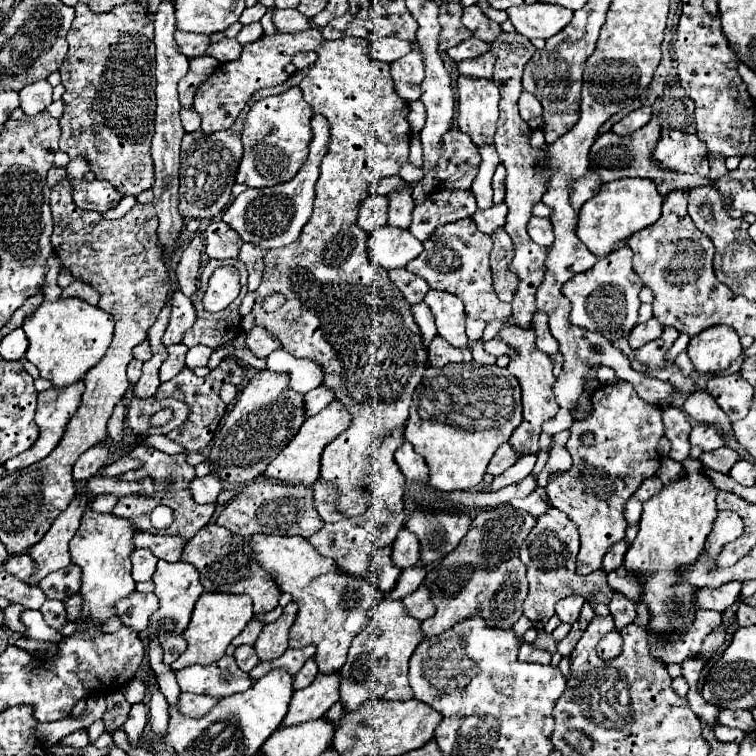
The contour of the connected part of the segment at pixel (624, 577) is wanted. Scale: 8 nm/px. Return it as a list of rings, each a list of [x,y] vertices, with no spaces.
[[[619,567],[615,571],[611,571],[607,575],[607,583],[613,587],[613,591],[623,591],[623,595],[627,595],[629,599],[637,601],[639,599],[639,593],[641,589],[637,587],[637,583],[633,583],[625,571],[625,567]]]

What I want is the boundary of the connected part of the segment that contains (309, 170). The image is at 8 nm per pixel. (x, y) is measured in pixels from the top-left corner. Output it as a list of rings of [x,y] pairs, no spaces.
[[[313,115],[311,129],[313,129],[313,139],[311,139],[307,161],[303,163],[303,167],[291,181],[275,185],[275,187],[247,189],[239,197],[235,197],[231,207],[223,213],[221,219],[231,229],[235,229],[245,243],[255,243],[259,247],[273,249],[273,247],[285,247],[301,235],[313,211],[313,199],[315,199],[313,187],[319,177],[319,163],[323,155],[327,153],[327,143],[329,143],[329,123],[323,115]]]

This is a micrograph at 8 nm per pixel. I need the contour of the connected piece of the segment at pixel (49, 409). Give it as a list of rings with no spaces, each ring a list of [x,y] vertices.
[[[81,379],[75,381],[75,383],[71,383],[71,385],[67,385],[67,387],[51,387],[51,389],[39,393],[39,403],[37,403],[37,413],[35,413],[35,423],[39,425],[39,431],[41,431],[41,433],[39,433],[39,439],[35,441],[33,447],[29,447],[27,451],[23,451],[23,453],[19,453],[17,457],[9,459],[9,461],[3,465],[3,467],[7,469],[7,473],[13,473],[13,471],[17,471],[17,469],[25,469],[25,467],[29,467],[29,465],[33,465],[33,463],[45,459],[45,457],[57,447],[57,443],[61,441],[61,435],[63,435],[63,429],[65,429],[67,421],[71,419],[71,415],[73,415],[73,413],[77,411],[77,407],[79,407],[81,395],[83,395],[83,381],[81,381]]]

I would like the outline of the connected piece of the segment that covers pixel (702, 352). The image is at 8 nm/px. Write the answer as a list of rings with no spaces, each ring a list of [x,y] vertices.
[[[709,327],[689,341],[687,355],[701,373],[721,373],[743,353],[737,331],[731,327]]]

